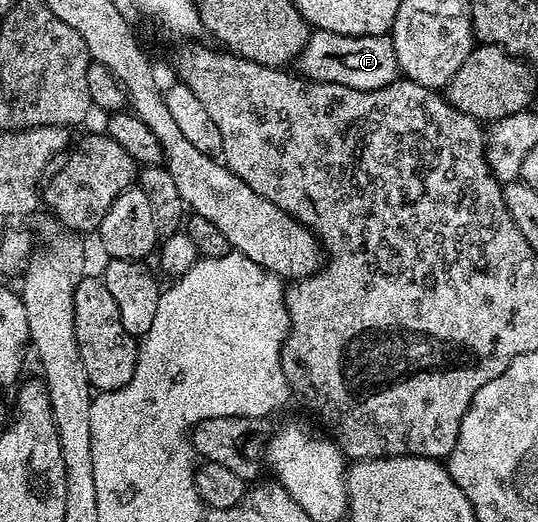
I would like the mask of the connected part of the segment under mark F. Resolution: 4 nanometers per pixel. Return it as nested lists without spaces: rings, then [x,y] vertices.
[[[313,29],[308,35],[306,48],[298,59],[299,73],[311,82],[333,82],[346,88],[359,90],[377,90],[397,81],[400,74],[398,56],[391,37],[378,36],[342,36],[338,32],[326,32]]]

